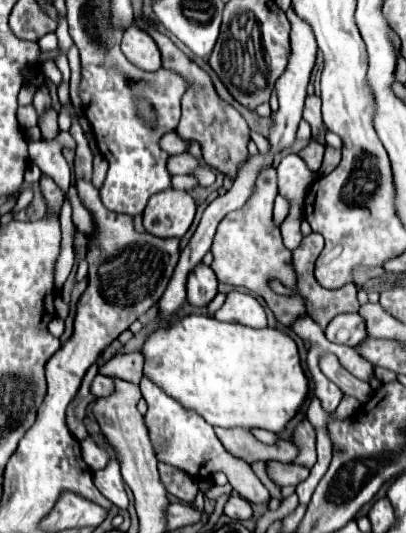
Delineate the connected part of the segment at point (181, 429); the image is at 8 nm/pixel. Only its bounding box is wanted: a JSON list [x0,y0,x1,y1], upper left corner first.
[141,377,271,503]

